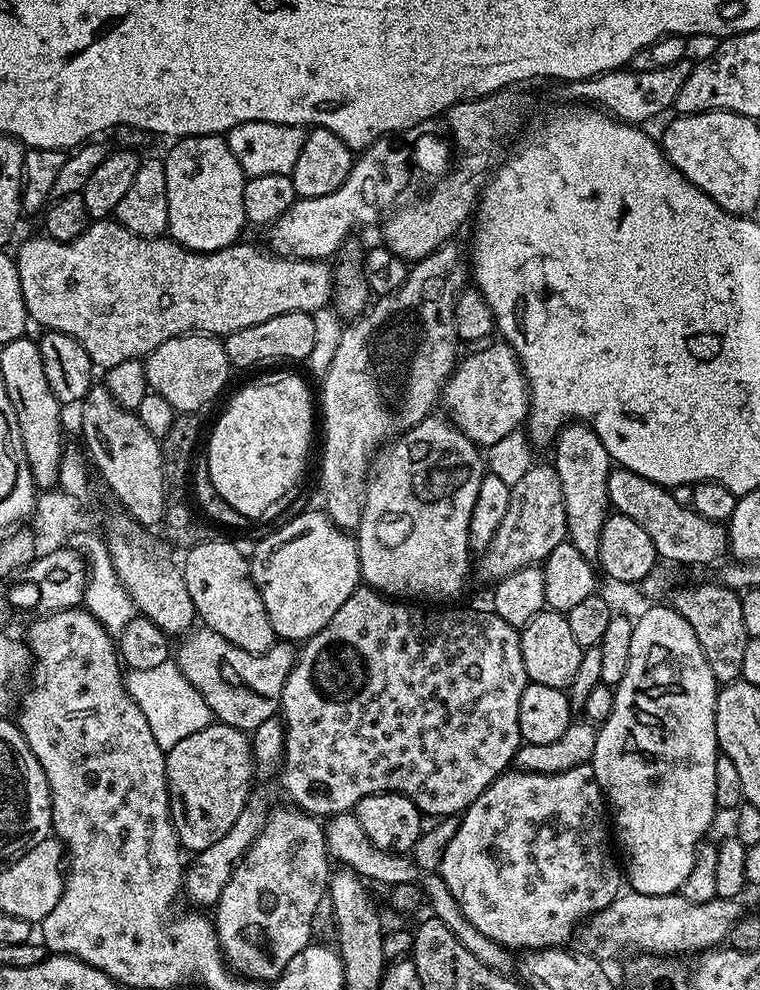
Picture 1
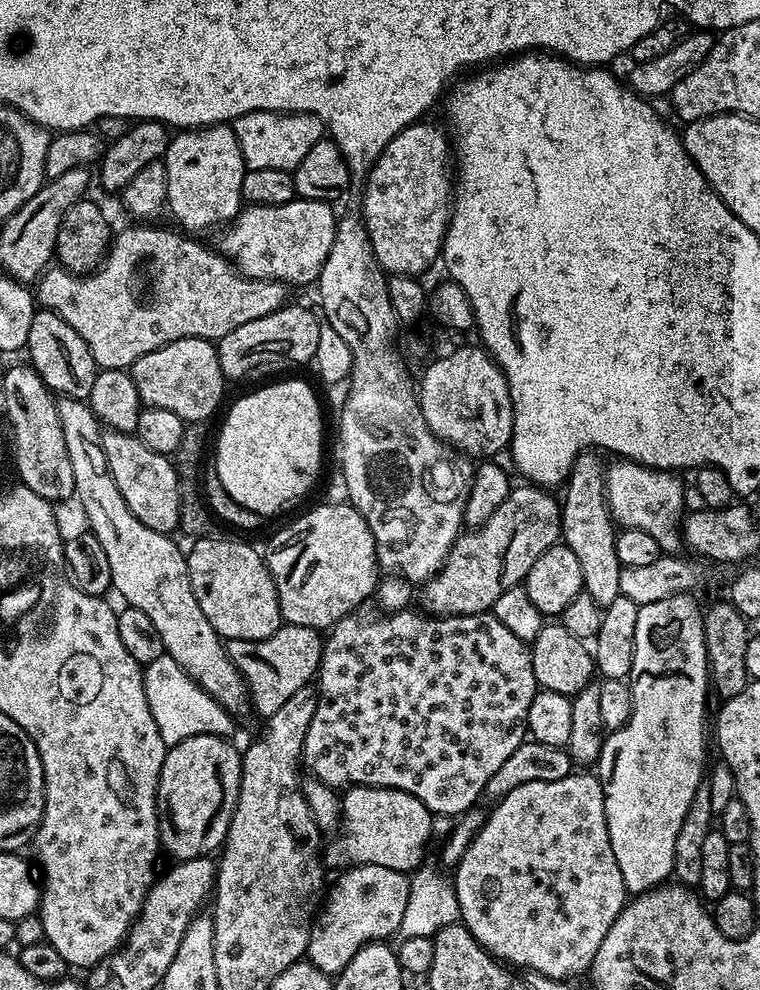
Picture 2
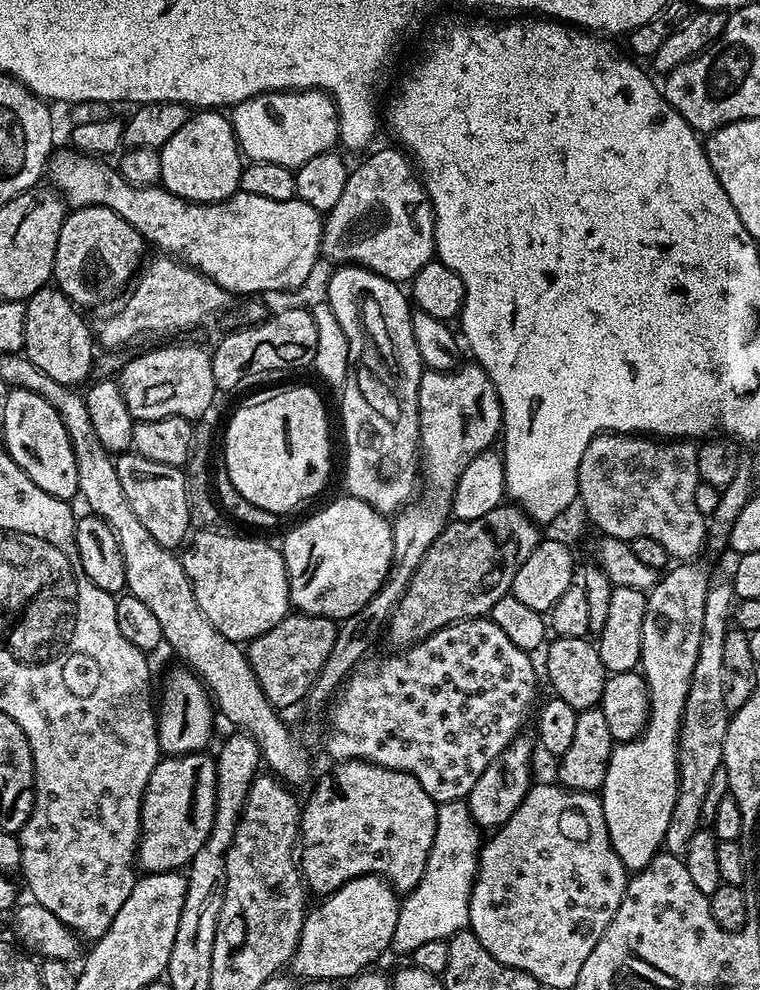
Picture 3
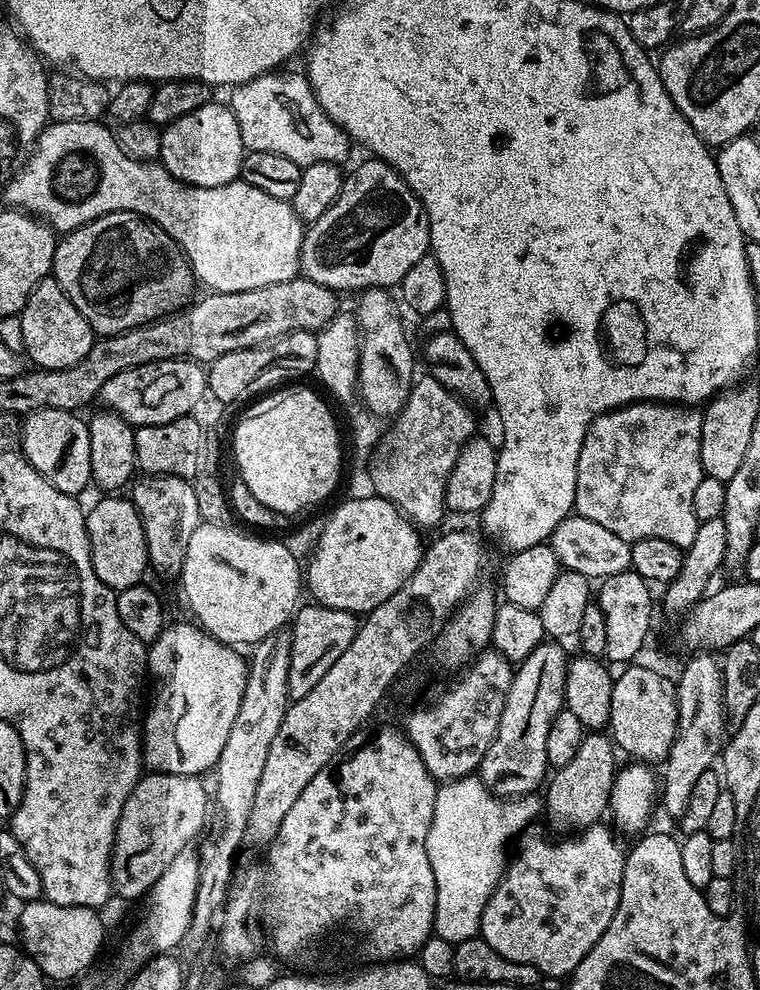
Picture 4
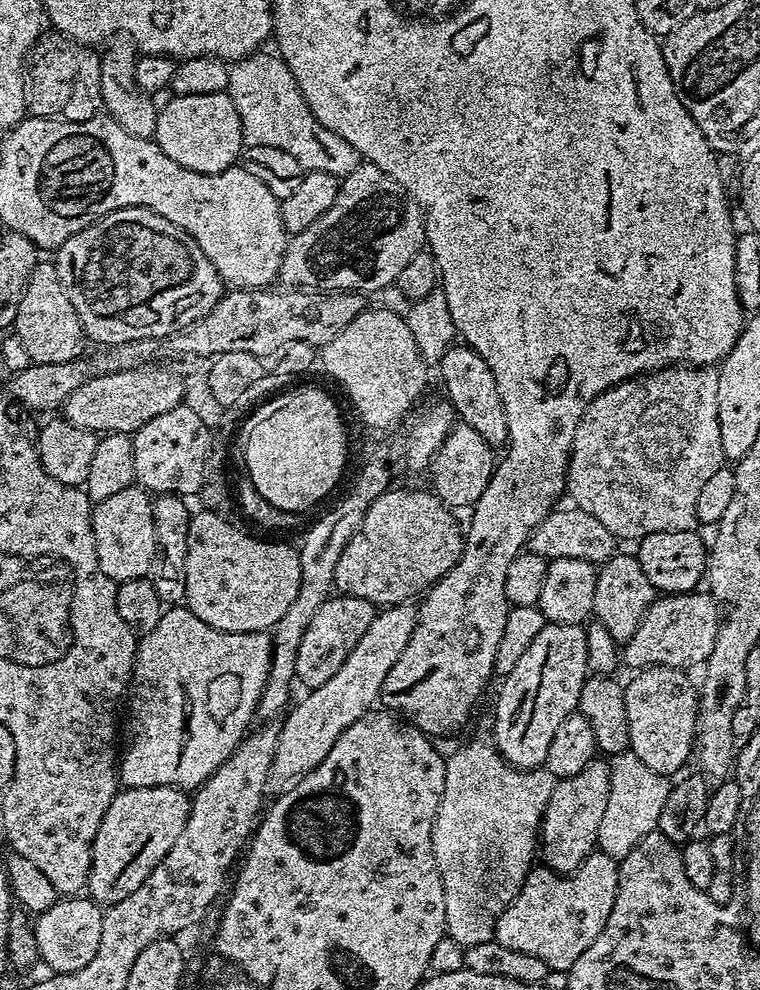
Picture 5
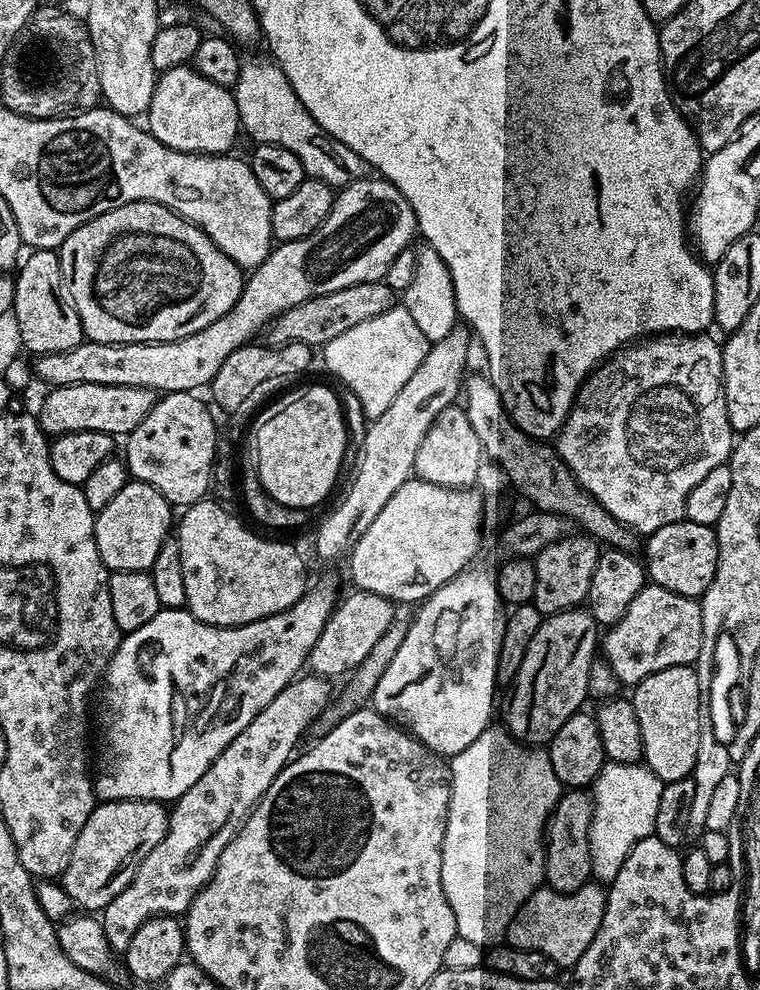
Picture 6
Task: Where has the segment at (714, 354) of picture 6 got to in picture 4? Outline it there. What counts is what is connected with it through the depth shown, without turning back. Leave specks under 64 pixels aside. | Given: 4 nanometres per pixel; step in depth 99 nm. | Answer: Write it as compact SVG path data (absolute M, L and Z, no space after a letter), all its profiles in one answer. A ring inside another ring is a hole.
M663 402L626 404L595 417L588 425L578 454L575 511L629 542L662 538L674 542L681 550L688 548L702 523L694 514L694 490L705 476L700 457L703 417L703 411L695 407Z

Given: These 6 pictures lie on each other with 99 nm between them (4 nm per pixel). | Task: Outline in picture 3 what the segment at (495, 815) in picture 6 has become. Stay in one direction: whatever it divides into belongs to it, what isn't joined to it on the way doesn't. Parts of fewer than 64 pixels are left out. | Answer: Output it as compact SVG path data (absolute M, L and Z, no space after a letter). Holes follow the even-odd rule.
M455 800L436 809L436 833L426 870L413 892L403 897L394 928L391 951L406 957L424 942L447 941L455 932L468 928L470 894L476 881L482 832L468 812L467 803Z

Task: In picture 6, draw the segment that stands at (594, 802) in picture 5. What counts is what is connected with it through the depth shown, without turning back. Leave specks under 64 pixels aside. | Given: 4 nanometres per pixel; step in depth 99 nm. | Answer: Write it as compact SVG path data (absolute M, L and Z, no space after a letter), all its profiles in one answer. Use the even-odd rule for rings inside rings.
M568 790L554 806L546 825L544 846L544 878L547 887L556 892L573 892L593 879L590 858L590 822L592 821L592 797L584 790Z

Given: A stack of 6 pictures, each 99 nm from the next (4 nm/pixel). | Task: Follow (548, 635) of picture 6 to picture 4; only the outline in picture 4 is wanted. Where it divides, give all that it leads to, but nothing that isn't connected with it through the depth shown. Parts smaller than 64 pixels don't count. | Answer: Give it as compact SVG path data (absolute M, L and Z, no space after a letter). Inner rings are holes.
M545 641L535 648L528 659L519 663L513 673L511 692L507 695L506 706L503 708L502 719L499 723L498 734L478 769L478 775L484 785L496 796L519 798L535 793L536 788L545 781L549 763L546 758L547 735L550 734L550 724L553 718L563 711L566 674L568 673L569 655L561 643Z

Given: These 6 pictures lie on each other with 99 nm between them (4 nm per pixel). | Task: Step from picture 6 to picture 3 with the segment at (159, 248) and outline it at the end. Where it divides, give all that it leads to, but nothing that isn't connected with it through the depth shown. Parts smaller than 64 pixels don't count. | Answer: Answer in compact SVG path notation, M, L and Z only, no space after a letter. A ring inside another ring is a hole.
M97 204L72 208L65 215L58 234L58 250L54 250L55 287L65 292L73 304L85 309L104 304L133 283L146 260L144 248L144 236L114 210Z

